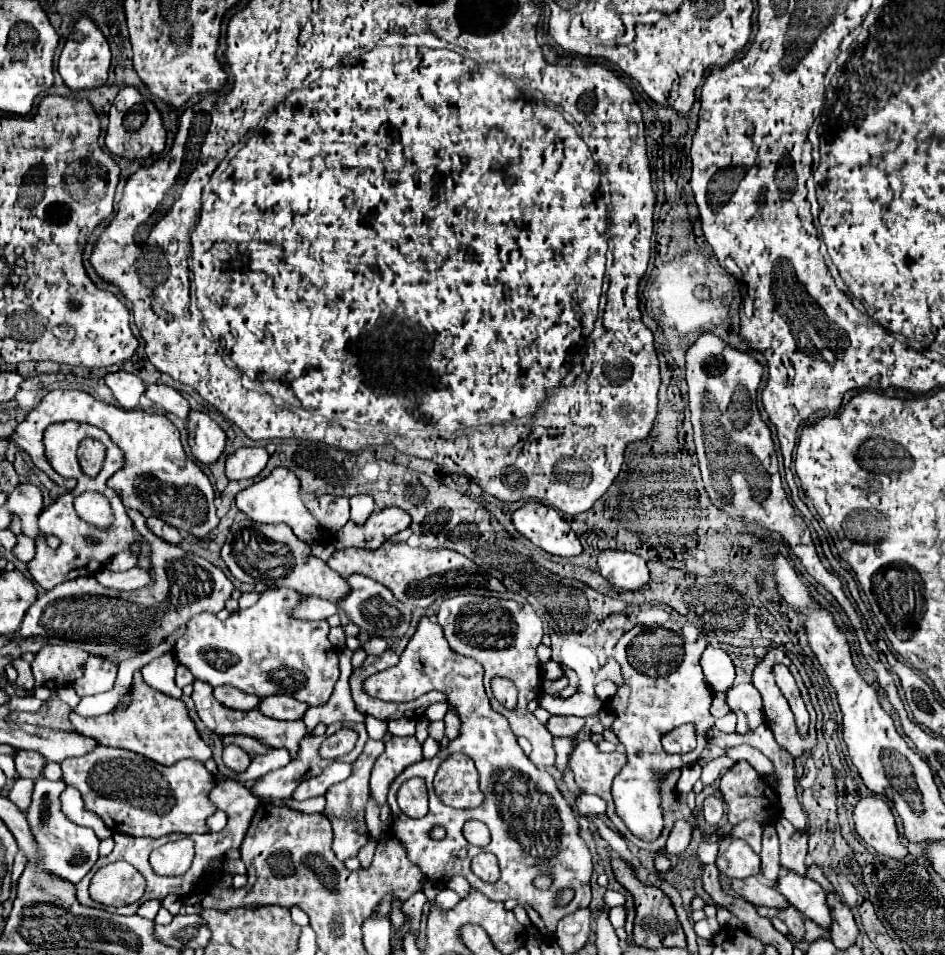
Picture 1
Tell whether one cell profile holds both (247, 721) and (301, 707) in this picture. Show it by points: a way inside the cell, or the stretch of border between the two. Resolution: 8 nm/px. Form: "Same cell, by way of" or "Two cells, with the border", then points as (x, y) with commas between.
Two cells, with the border (258, 708), (258, 710), (261, 710), (264, 713), (264, 716), (268, 716), (268, 718), (274, 718), (274, 720), (300, 721), (302, 719)

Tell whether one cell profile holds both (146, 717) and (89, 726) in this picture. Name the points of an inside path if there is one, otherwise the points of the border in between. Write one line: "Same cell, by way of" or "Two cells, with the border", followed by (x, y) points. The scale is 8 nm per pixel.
Same cell, by way of (120, 726)

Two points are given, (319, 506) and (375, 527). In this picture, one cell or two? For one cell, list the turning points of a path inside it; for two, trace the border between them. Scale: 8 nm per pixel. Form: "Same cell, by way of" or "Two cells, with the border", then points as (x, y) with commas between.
Two cells, with the border (331, 537), (350, 520)

